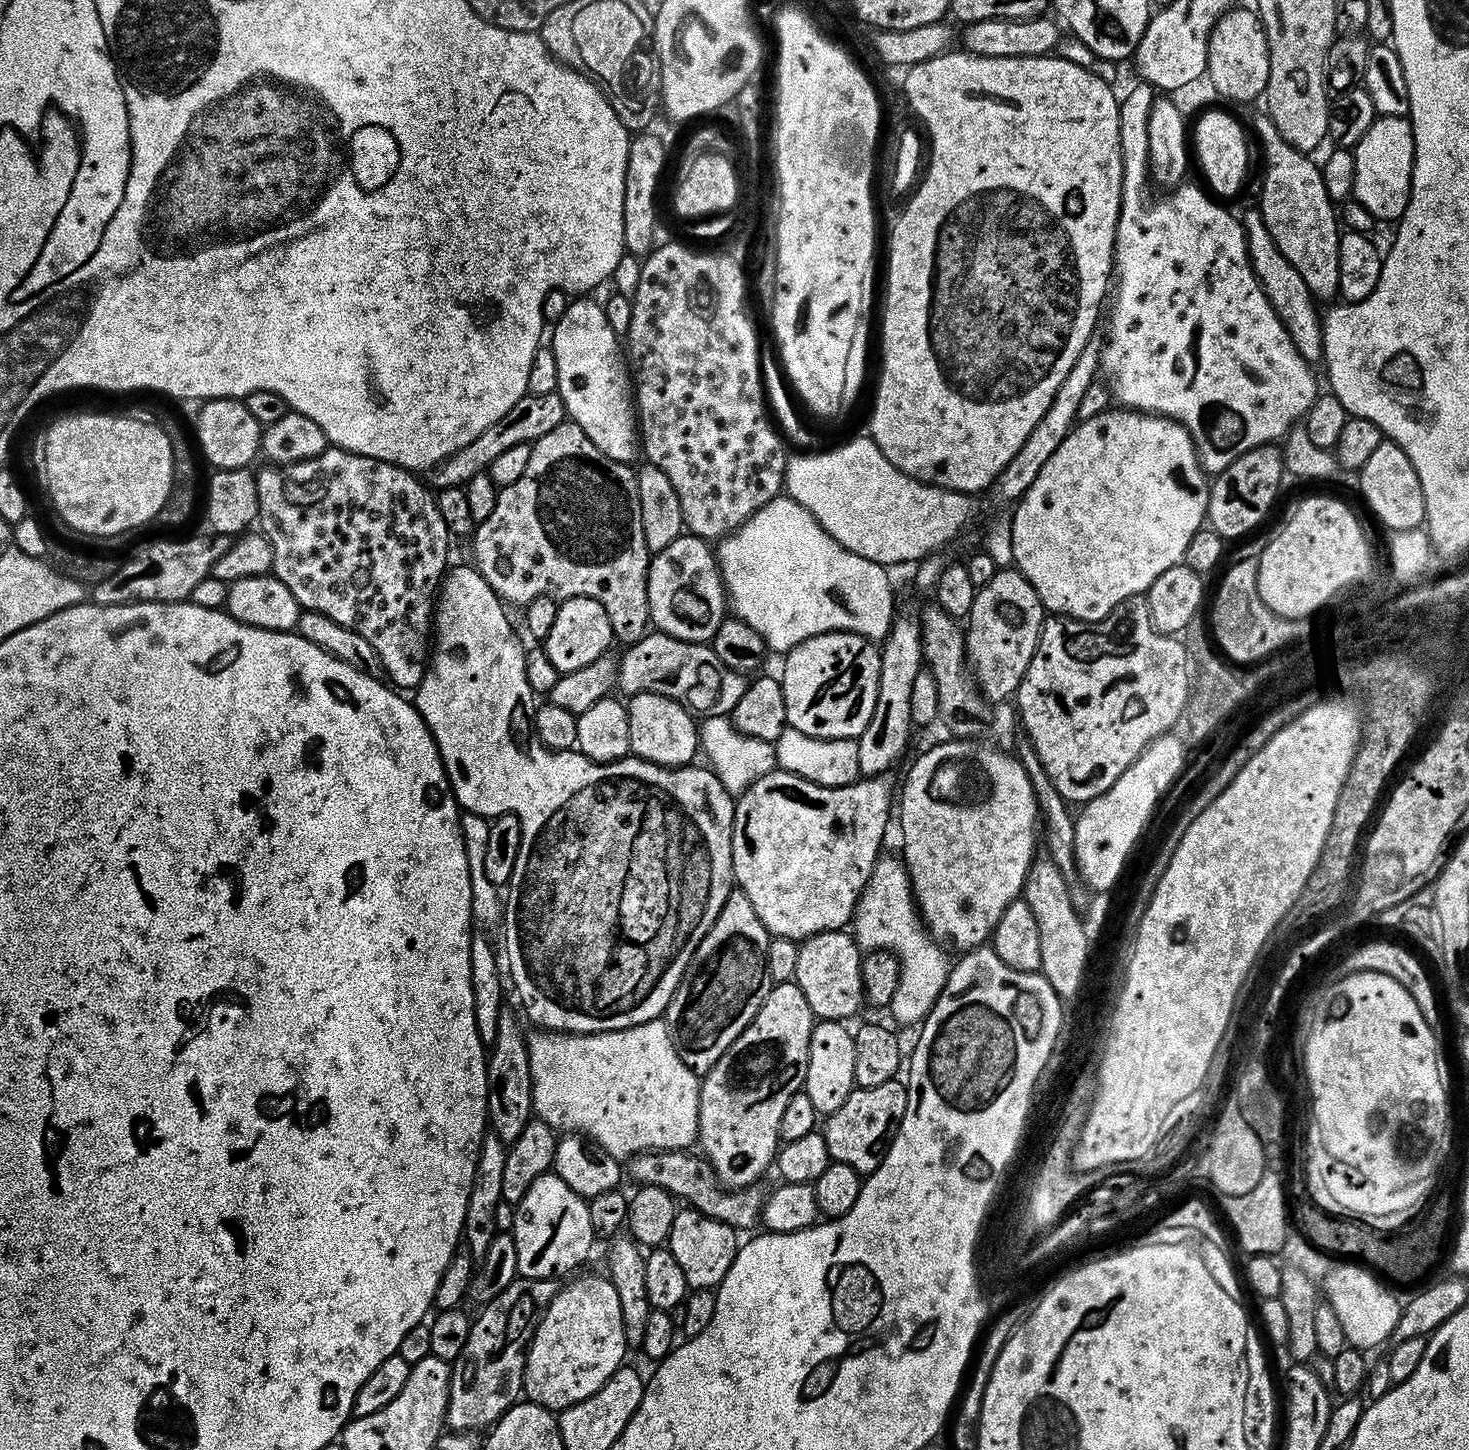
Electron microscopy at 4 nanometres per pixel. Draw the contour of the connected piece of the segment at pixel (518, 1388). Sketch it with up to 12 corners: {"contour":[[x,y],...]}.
{"contour":[[517,1278],[475,1317],[447,1427],[521,1399],[556,1280]]}

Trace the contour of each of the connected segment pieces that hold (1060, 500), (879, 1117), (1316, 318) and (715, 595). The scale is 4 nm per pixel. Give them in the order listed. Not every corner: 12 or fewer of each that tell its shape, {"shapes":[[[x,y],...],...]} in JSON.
{"shapes":[[[1180,421],[1077,423],[1010,522],[1049,613],[1105,620],[1187,557]],[[857,1087],[822,1131],[835,1163],[880,1167],[910,1088]],[[1259,207],[1243,213],[1248,257],[1309,364],[1324,360],[1322,312]],[[685,534],[655,553],[652,624],[708,642],[730,612],[713,545]]]}

